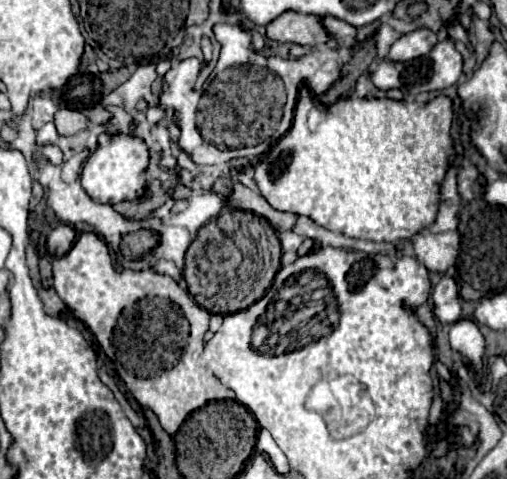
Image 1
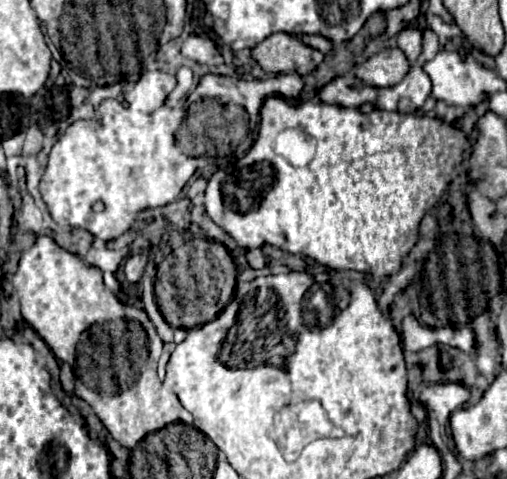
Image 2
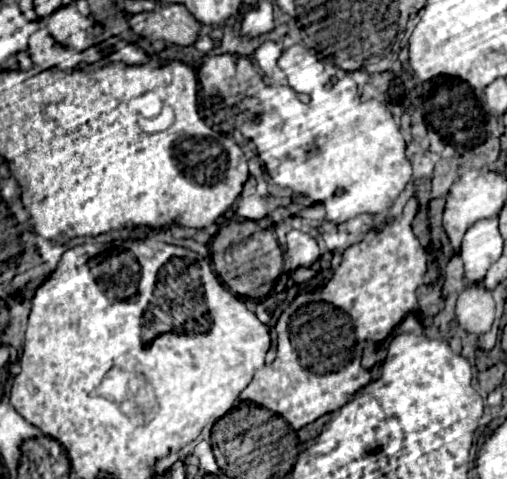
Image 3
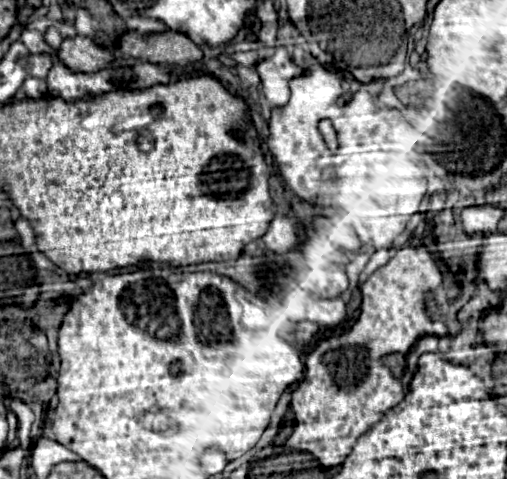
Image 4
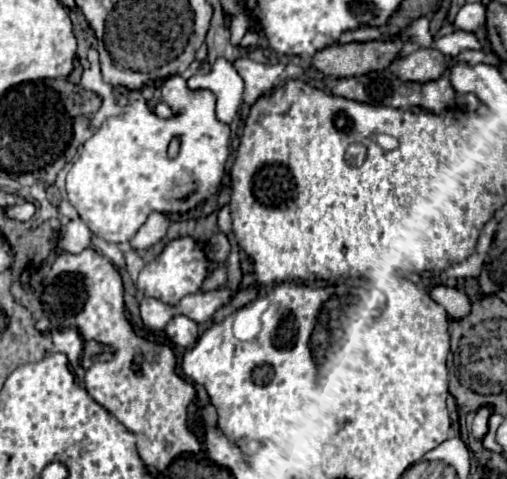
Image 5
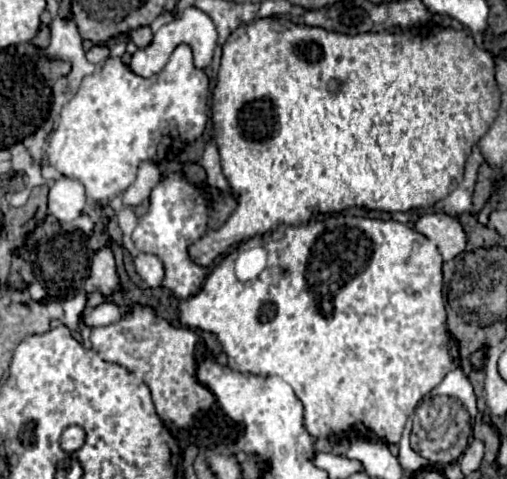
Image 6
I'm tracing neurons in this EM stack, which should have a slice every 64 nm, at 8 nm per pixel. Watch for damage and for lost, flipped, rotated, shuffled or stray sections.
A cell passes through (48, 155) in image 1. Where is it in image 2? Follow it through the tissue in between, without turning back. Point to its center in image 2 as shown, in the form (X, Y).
(114, 350)

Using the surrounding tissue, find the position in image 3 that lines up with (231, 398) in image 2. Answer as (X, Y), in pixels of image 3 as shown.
(200, 372)

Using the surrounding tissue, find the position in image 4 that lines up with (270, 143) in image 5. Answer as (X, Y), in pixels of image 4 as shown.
(231, 131)

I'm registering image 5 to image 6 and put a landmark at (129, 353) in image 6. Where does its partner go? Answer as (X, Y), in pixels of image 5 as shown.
(120, 397)

